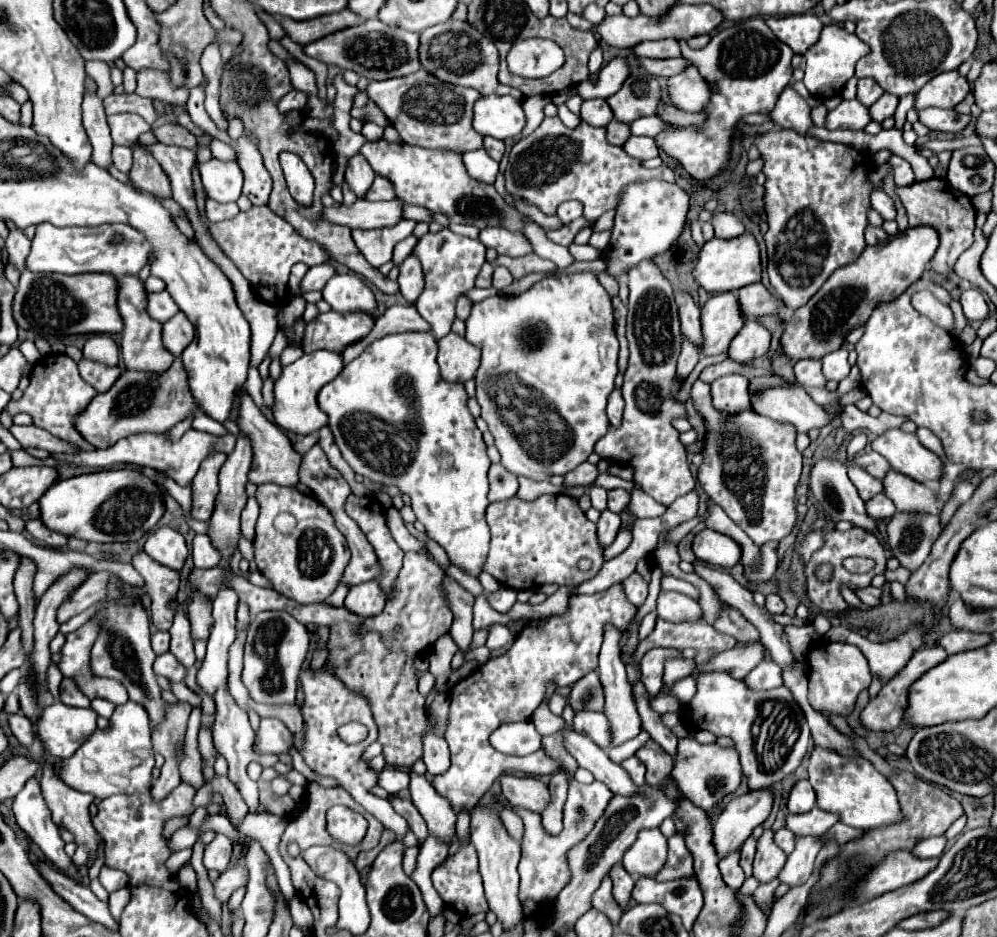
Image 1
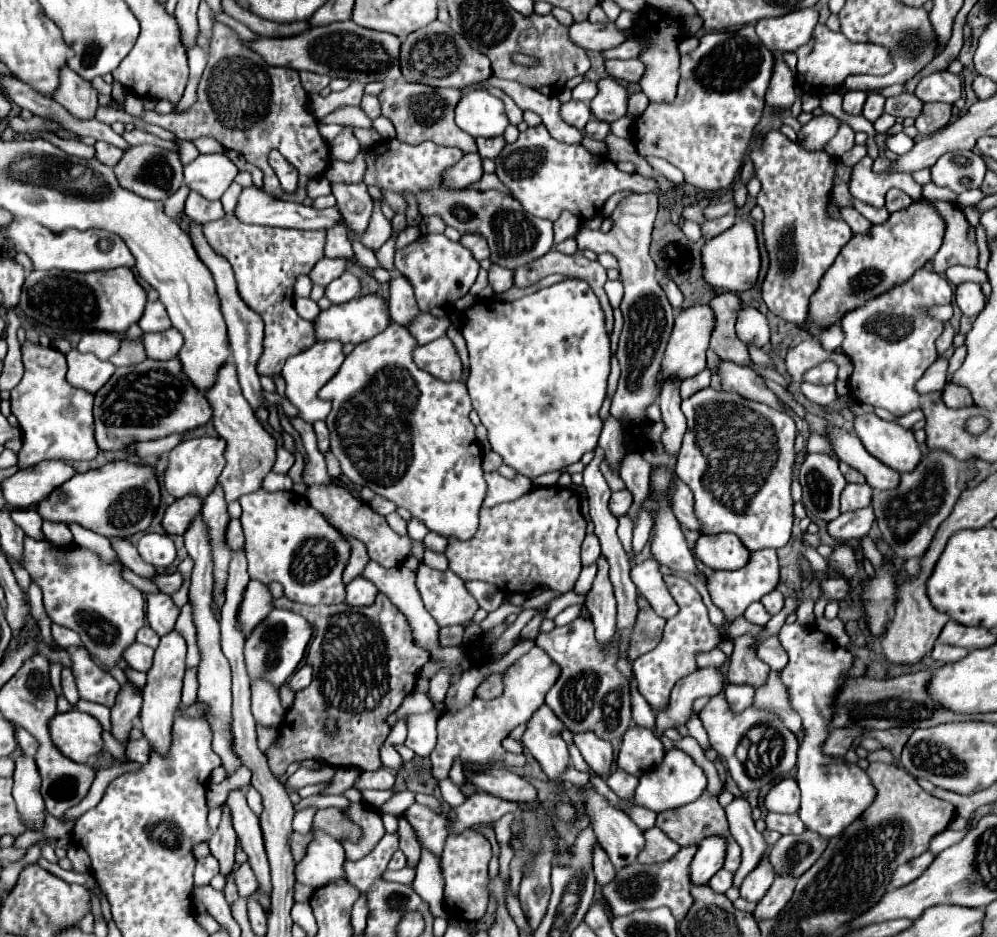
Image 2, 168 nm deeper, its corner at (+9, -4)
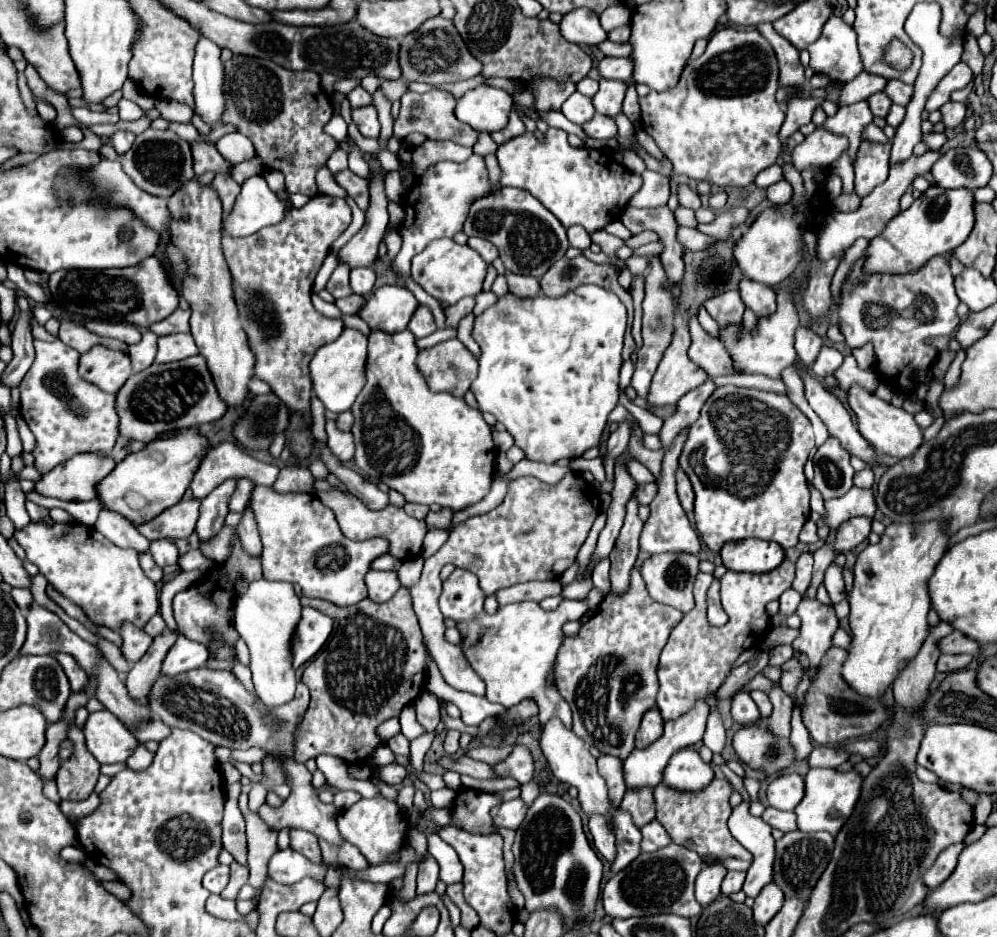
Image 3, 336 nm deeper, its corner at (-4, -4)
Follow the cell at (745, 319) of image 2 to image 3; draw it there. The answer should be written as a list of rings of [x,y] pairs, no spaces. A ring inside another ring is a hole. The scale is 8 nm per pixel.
[[[747,277],[741,279],[739,283],[743,303],[755,311],[757,317],[765,317],[775,313],[775,291],[763,283],[755,283]]]

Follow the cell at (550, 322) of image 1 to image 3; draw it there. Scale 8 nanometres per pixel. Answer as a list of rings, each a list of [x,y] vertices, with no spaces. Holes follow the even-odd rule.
[[[581,285],[563,297],[523,299],[507,293],[487,311],[475,317],[471,337],[481,347],[479,375],[471,383],[471,391],[481,407],[495,415],[499,423],[513,435],[527,459],[555,463],[557,459],[581,457],[587,449],[597,447],[607,425],[607,415],[619,401],[619,369],[623,335],[627,327],[625,305],[619,297],[597,285]]]

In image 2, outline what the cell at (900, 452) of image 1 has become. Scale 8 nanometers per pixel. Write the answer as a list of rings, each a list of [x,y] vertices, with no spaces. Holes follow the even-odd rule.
[[[868,413],[854,419],[854,431],[878,461],[898,473],[914,471],[922,459],[914,433],[894,421],[882,421]]]

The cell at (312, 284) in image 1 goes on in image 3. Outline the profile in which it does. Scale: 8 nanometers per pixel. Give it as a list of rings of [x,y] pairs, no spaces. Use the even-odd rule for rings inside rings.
[[[371,171],[369,179],[369,207],[365,209],[365,225],[361,231],[339,251],[339,257],[349,261],[349,267],[359,267],[359,265],[371,265],[377,257],[377,247],[379,241],[383,239],[383,233],[389,223],[389,213],[387,213],[387,195],[385,195],[385,185],[383,185],[383,175]]]

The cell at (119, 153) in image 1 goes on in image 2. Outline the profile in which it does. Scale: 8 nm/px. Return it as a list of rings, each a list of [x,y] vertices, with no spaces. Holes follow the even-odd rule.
[[[102,141],[96,143],[96,159],[108,167],[114,167],[122,159],[122,155],[124,155],[124,151],[114,145],[106,145]]]

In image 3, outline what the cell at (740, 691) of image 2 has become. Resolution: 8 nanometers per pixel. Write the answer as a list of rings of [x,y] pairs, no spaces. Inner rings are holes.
[[[737,693],[737,695],[733,697],[731,717],[733,717],[733,721],[739,723],[741,727],[753,725],[753,723],[759,719],[759,709],[757,709],[755,701],[749,697],[749,693]]]

